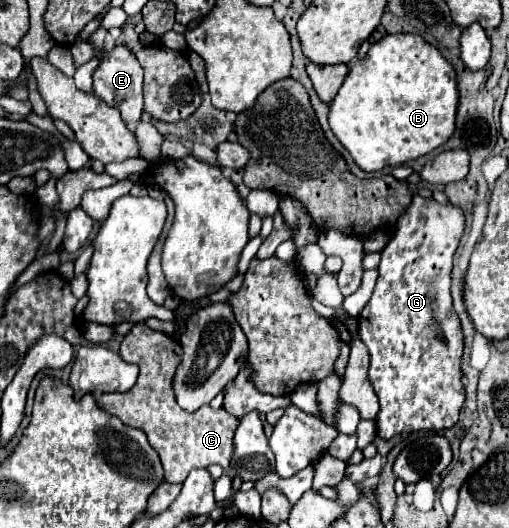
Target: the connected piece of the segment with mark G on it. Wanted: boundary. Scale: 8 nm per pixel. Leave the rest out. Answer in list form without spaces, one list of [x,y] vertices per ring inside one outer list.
[[[419,194],[413,196],[411,206],[405,210],[405,214],[397,220],[397,232],[395,238],[385,246],[385,250],[381,252],[381,264],[379,264],[379,278],[377,278],[377,286],[373,290],[371,300],[367,302],[367,306],[363,308],[363,312],[359,314],[359,336],[365,342],[365,346],[369,348],[369,356],[371,356],[371,366],[369,366],[369,382],[379,398],[379,416],[377,416],[377,434],[385,440],[389,440],[395,434],[403,434],[403,432],[415,432],[415,430],[447,430],[453,428],[459,420],[459,412],[461,406],[465,404],[465,386],[461,382],[463,372],[461,372],[461,356],[463,356],[463,330],[461,322],[453,310],[453,302],[451,302],[451,268],[453,268],[453,254],[457,250],[457,244],[461,240],[463,228],[465,228],[465,216],[463,210],[451,202],[439,204],[433,198],[421,198]]]

